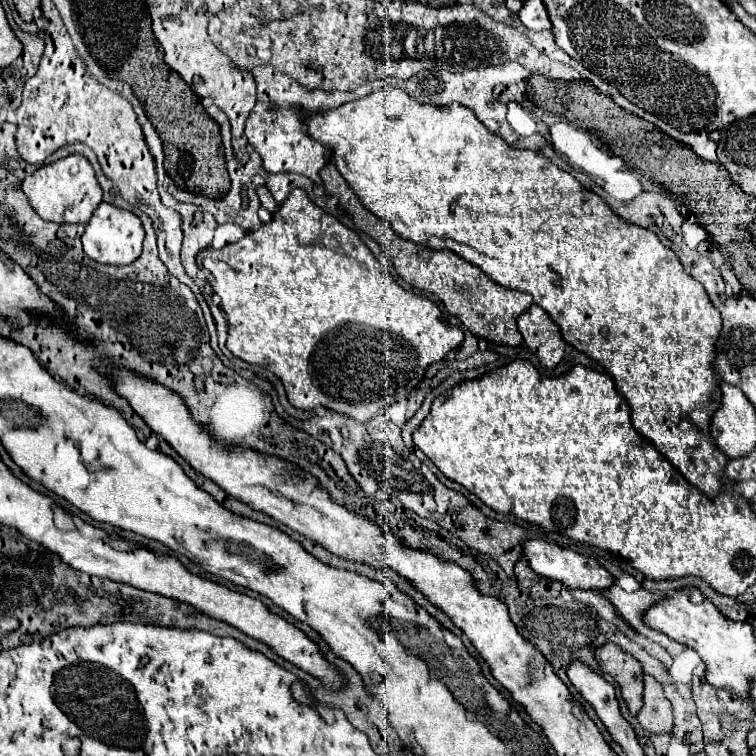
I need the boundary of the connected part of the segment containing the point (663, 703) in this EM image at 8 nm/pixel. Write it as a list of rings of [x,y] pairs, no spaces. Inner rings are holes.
[[[644,676],[644,706],[636,714],[636,720],[650,734],[670,734],[672,732],[672,708],[664,696],[662,684],[652,676]]]

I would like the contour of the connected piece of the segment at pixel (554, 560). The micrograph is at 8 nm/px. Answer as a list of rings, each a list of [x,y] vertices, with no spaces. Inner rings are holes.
[[[524,540],[522,544],[522,554],[528,558],[528,564],[534,572],[538,572],[540,576],[548,576],[550,580],[556,580],[560,582],[562,586],[566,588],[582,588],[582,590],[606,590],[612,582],[614,582],[614,576],[602,568],[594,558],[588,558],[588,556],[582,556],[574,550],[566,550],[566,548],[560,548],[556,544],[550,544],[546,540]]]

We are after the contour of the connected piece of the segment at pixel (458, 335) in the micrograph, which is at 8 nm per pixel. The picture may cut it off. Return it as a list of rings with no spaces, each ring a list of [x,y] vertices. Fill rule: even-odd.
[[[300,188],[292,190],[290,196],[280,204],[280,208],[274,212],[270,224],[264,224],[258,230],[248,232],[238,242],[226,244],[220,250],[208,248],[208,250],[200,252],[198,264],[200,264],[202,272],[206,274],[206,280],[210,282],[214,294],[220,296],[220,308],[224,310],[224,314],[228,318],[226,348],[234,356],[274,372],[282,380],[282,384],[286,388],[288,402],[294,408],[300,408],[300,410],[306,410],[306,412],[310,412],[310,410],[314,410],[318,406],[324,406],[324,408],[330,408],[330,410],[334,410],[338,414],[350,416],[350,418],[354,418],[358,422],[366,422],[366,420],[378,416],[380,412],[384,412],[394,402],[406,400],[410,396],[410,392],[418,386],[418,382],[422,380],[426,368],[430,364],[434,364],[434,362],[440,362],[450,350],[454,350],[454,348],[458,348],[462,344],[462,330],[454,330],[454,326],[446,324],[442,320],[440,308],[434,302],[404,290],[402,286],[396,284],[396,280],[392,276],[384,276],[384,266],[376,260],[376,256],[368,250],[368,246],[358,238],[358,234],[354,230],[346,228],[344,224],[340,224],[334,216],[326,214],[322,208],[318,208],[306,196],[306,192],[300,190]]]

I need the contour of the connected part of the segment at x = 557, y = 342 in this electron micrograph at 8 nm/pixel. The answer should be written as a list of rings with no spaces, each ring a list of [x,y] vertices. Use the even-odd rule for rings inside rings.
[[[532,304],[518,318],[518,328],[526,346],[536,354],[544,368],[554,368],[564,358],[566,342],[560,334],[560,328],[538,304]]]

